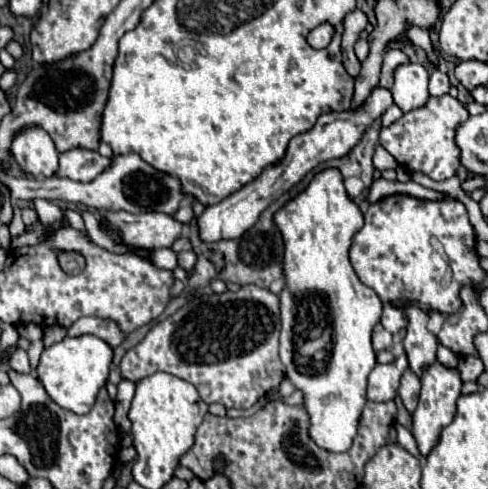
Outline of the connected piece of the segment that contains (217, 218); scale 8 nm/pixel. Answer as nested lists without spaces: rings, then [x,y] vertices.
[[[374,88],[370,98],[364,106],[352,108],[348,112],[328,112],[318,118],[312,130],[298,134],[290,140],[286,158],[274,166],[268,166],[254,182],[246,184],[242,190],[234,192],[232,196],[226,196],[220,204],[206,206],[206,210],[198,216],[198,234],[204,242],[216,242],[216,240],[228,240],[228,238],[240,238],[252,224],[256,224],[260,212],[264,212],[274,200],[278,200],[284,192],[288,192],[294,184],[298,184],[312,168],[346,156],[362,138],[366,128],[382,116],[390,106],[394,104],[392,93],[386,88]]]

